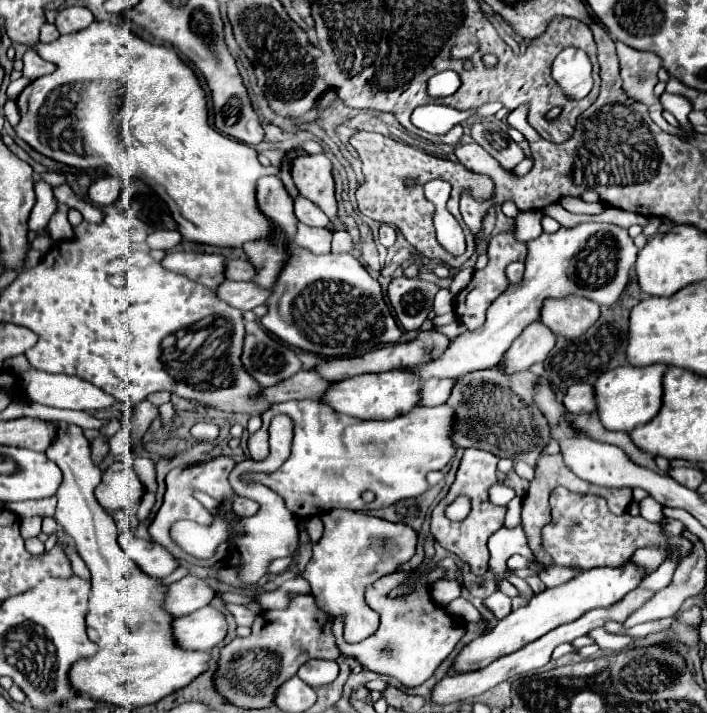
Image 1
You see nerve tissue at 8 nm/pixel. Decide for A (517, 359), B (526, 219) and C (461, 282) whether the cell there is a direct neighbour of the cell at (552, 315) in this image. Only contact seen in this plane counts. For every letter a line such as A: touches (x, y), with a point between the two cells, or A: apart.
A: touches (548, 327)
B: apart
C: apart

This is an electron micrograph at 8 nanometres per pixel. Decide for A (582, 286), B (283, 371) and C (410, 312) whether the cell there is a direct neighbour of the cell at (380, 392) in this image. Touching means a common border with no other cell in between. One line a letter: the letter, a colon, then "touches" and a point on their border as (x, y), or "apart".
A: touches (413, 373)
B: apart
C: apart

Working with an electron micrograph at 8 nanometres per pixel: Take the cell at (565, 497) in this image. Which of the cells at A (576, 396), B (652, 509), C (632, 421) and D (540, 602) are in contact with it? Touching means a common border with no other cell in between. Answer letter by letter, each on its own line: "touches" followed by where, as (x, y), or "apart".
A: apart
B: touches (648, 520)
C: apart
D: touches (604, 566)

